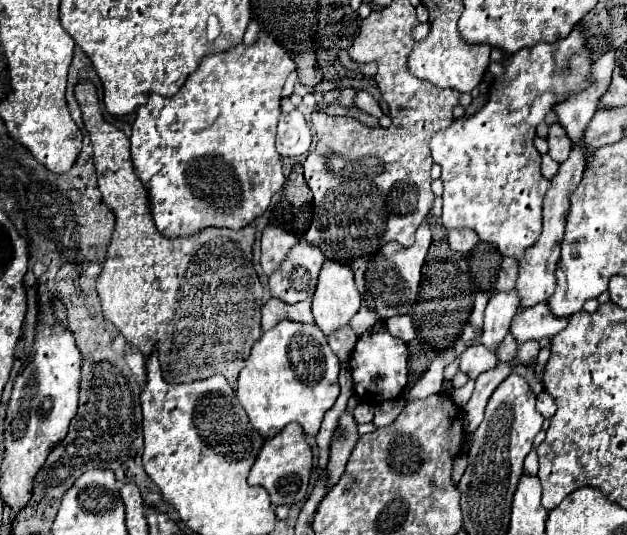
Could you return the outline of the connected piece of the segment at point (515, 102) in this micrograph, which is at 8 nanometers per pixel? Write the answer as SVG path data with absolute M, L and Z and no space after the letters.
M576 26L572 34L558 42L540 42L532 48L524 48L504 60L506 72L494 78L490 88L490 100L484 108L470 116L454 120L448 128L436 132L430 140L430 154L436 164L442 166L444 182L444 212L442 224L446 230L452 228L470 228L480 240L496 244L502 256L522 258L524 250L532 246L542 234L542 202L548 190L548 180L540 174L540 154L534 148L532 140L536 136L536 126L546 118L552 104L568 96L570 92L580 92L586 86L586 76L590 72L592 60L586 50L586 38Z

